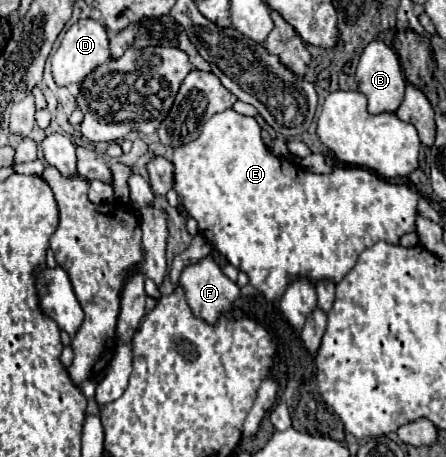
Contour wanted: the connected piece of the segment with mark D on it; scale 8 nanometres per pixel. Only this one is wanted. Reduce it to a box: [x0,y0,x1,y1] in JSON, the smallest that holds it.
[52,18,110,86]

